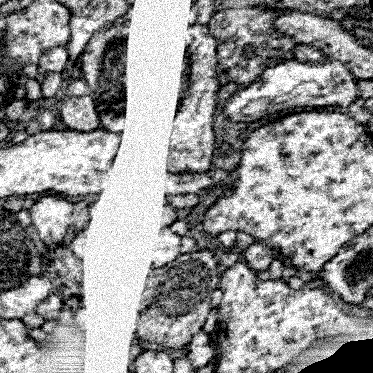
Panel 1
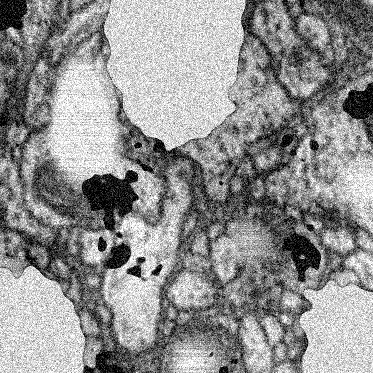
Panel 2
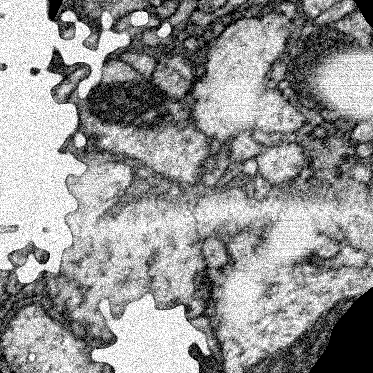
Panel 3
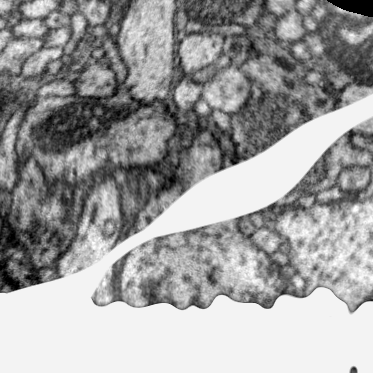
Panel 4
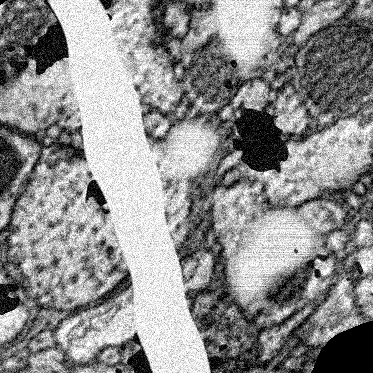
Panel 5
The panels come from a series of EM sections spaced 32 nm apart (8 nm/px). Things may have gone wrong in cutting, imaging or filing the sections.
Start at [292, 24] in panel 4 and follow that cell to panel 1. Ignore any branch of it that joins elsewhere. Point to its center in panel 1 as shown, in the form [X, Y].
[49, 310]

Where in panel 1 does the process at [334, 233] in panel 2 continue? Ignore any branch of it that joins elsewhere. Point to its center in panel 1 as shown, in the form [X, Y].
[200, 352]

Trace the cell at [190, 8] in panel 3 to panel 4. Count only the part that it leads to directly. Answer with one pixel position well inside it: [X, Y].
[79, 23]

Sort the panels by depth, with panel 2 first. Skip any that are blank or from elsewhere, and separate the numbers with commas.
2, 1, 5, 3, 4

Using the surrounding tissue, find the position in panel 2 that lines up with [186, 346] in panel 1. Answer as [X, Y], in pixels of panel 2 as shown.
[331, 254]

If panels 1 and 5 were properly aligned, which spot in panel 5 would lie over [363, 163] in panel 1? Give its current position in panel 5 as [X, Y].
[37, 265]

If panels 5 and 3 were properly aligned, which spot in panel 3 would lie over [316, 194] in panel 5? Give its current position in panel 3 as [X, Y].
[196, 82]

